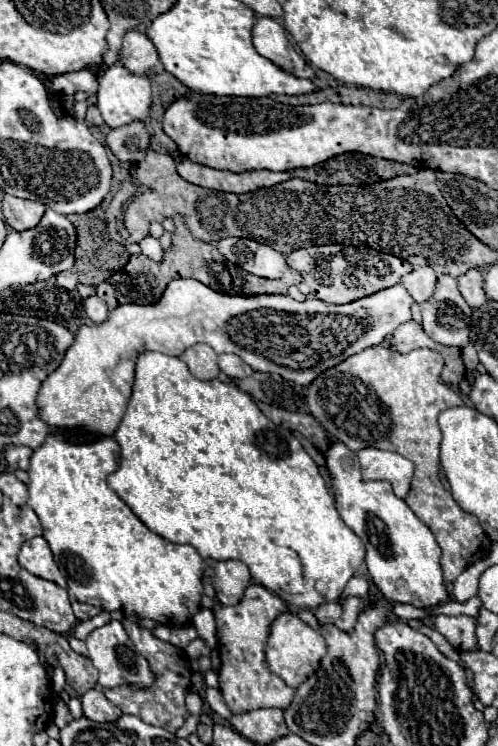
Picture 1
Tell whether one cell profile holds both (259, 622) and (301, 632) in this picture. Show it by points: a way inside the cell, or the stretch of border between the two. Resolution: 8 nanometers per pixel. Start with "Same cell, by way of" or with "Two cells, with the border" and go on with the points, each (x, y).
Two cells, with the border (290, 610), (279, 615), (273, 621), (269, 631), (265, 655), (269, 669), (275, 675), (281, 677), (289, 687), (296, 688)

